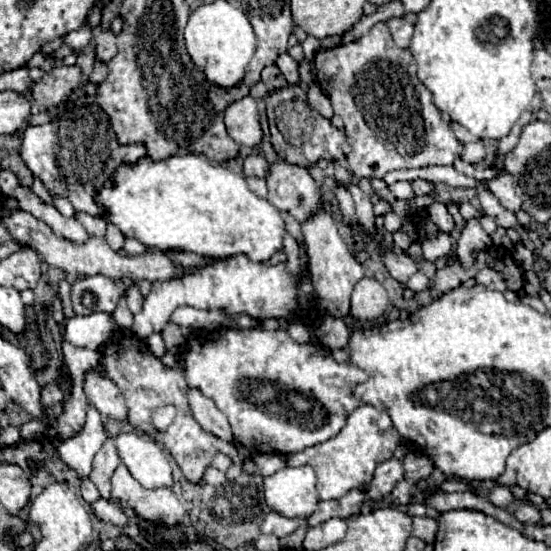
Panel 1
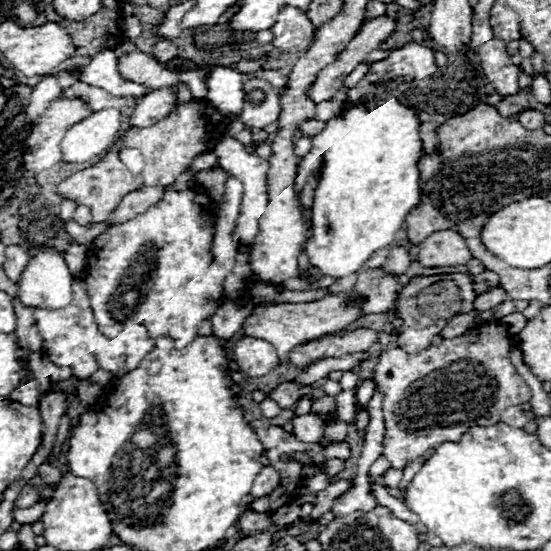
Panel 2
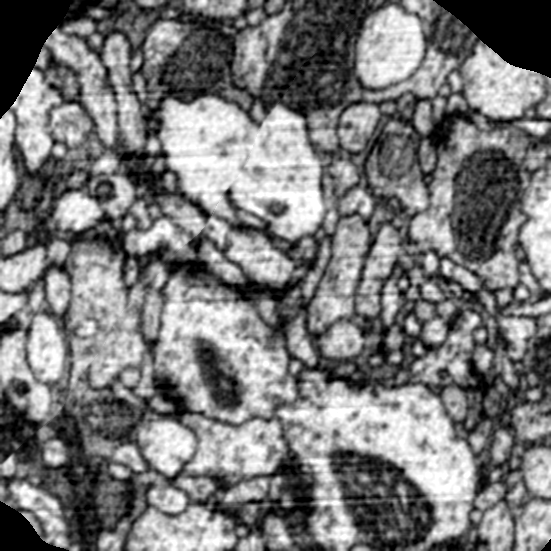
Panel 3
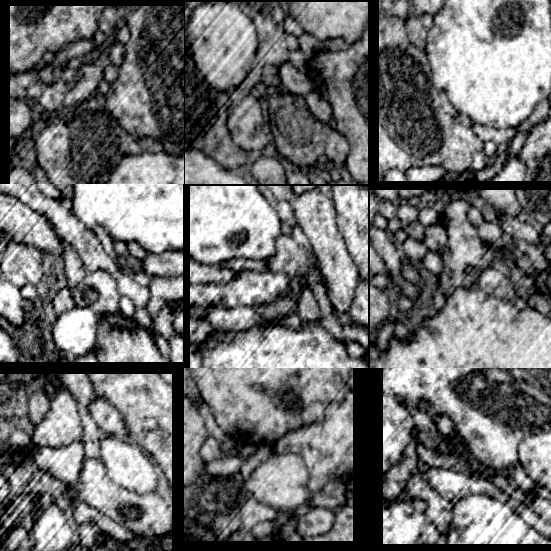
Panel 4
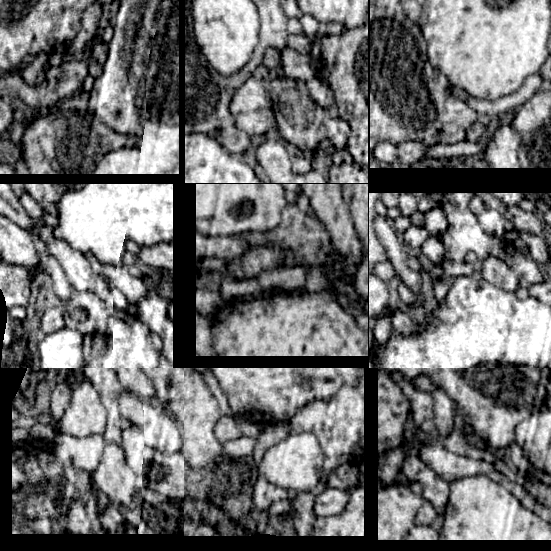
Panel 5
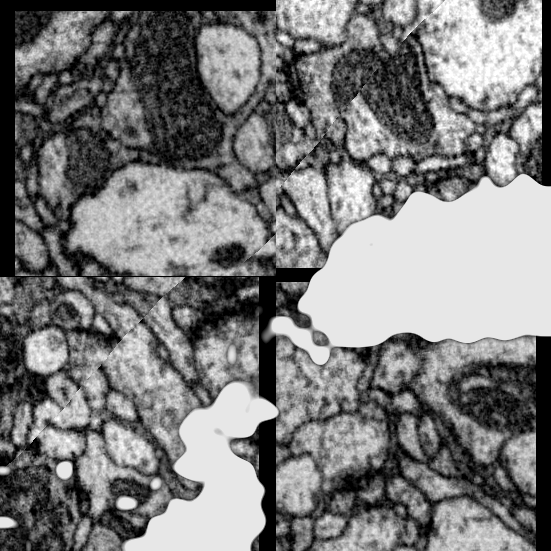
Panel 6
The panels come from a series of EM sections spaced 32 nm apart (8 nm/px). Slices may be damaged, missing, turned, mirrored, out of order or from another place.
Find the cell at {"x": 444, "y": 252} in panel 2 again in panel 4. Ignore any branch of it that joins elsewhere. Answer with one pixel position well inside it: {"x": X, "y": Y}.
{"x": 247, "y": 120}

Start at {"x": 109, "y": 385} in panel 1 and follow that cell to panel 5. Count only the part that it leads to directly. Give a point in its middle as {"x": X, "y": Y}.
{"x": 131, "y": 407}

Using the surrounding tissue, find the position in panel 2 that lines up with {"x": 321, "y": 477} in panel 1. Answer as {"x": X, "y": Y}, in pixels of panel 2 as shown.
{"x": 58, "y": 311}

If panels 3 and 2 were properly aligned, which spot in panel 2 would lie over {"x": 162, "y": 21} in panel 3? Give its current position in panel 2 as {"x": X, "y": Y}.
{"x": 429, "y": 52}

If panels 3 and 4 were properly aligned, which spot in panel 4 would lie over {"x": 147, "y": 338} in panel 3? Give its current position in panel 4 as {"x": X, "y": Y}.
{"x": 198, "y": 409}

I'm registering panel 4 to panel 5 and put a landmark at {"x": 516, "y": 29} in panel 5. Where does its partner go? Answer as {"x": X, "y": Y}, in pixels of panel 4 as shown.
{"x": 523, "y": 56}

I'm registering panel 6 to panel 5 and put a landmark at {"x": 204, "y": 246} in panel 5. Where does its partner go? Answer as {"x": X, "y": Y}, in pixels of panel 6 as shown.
{"x": 164, "y": 283}

